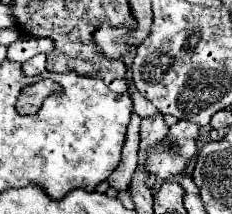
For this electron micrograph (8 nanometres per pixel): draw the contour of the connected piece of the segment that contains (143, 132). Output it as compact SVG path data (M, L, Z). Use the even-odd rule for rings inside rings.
M158 113L152 119L142 119L140 125L140 153L138 153L138 165L142 165L142 159L146 159L146 151L150 151L150 147L156 147L158 143L162 143L162 137L166 137L166 123L162 119L162 113Z

